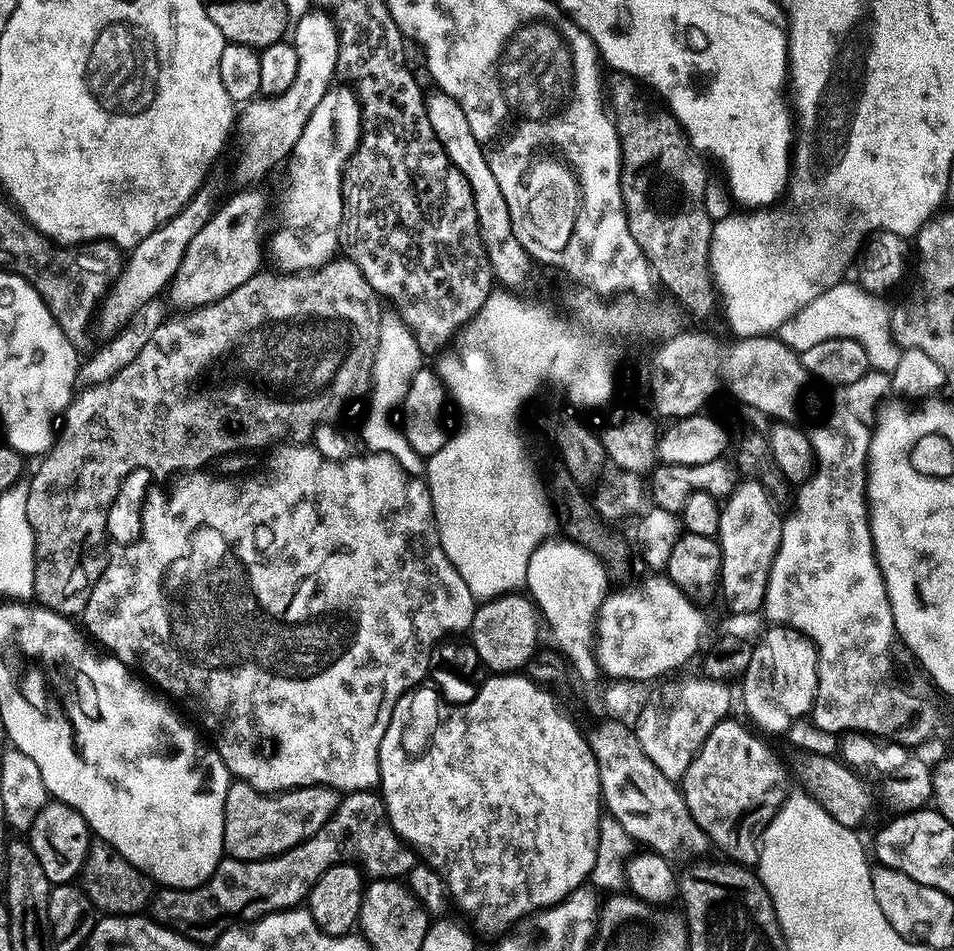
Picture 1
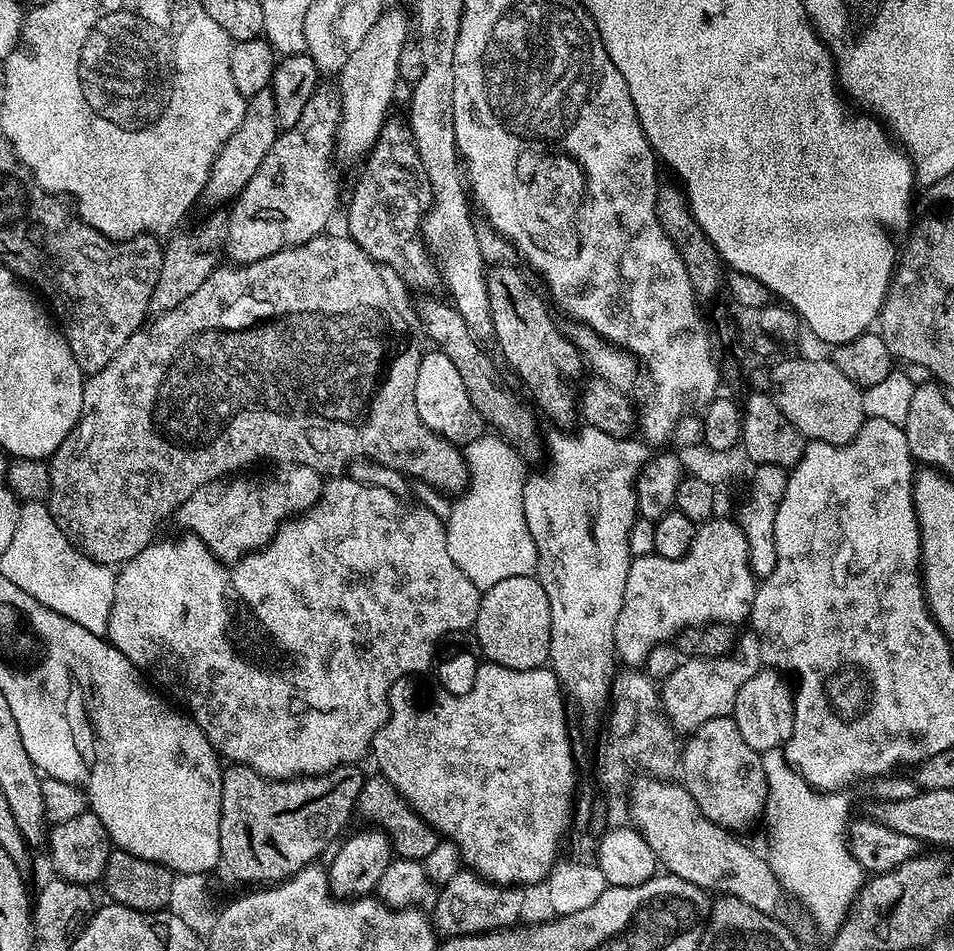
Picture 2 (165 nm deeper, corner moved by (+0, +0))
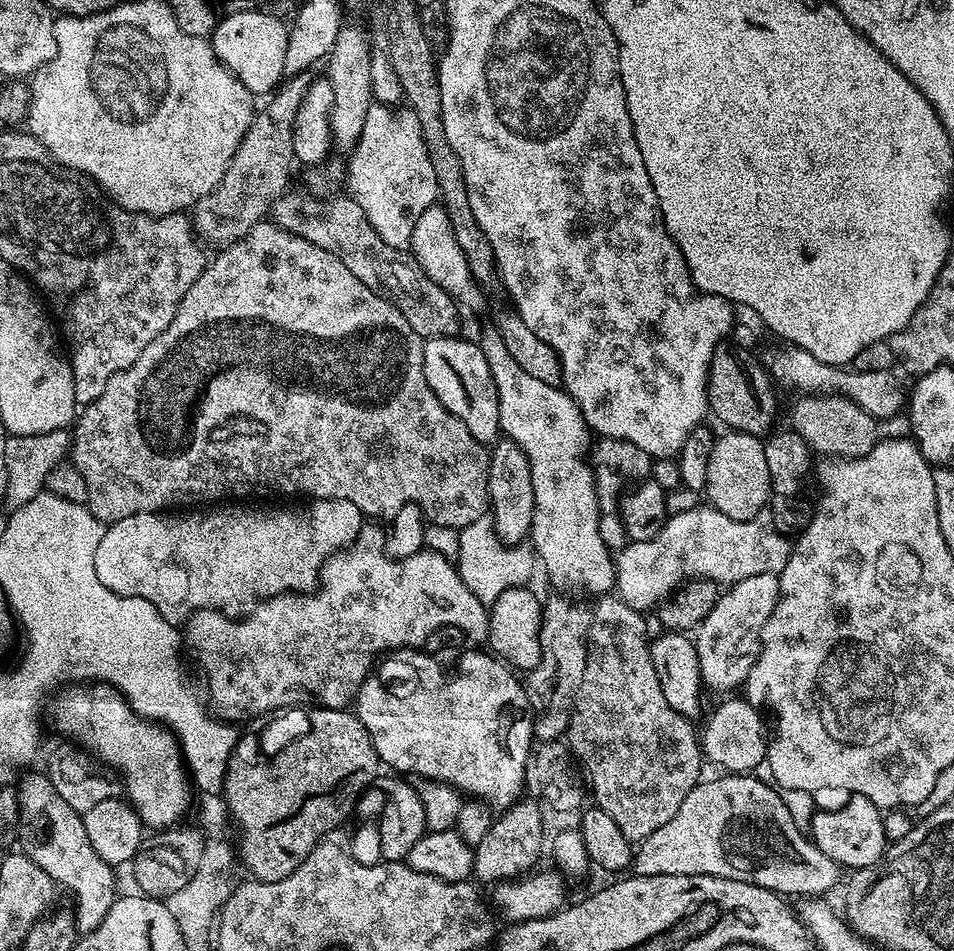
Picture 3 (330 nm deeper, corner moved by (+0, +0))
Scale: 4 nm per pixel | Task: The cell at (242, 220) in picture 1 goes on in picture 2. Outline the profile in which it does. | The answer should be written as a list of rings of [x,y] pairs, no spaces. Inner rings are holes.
[[[321,83],[317,87],[316,92],[310,98],[310,102],[306,102],[306,110],[302,110],[302,118],[298,118],[298,122],[294,126],[283,129],[279,133],[274,144],[266,153],[266,158],[263,159],[262,164],[255,171],[254,176],[250,178],[250,182],[241,190],[239,196],[231,205],[232,213],[227,213],[226,219],[228,221],[228,229],[226,230],[226,238],[224,239],[224,252],[226,253],[233,265],[249,264],[250,262],[258,262],[270,258],[270,254],[278,254],[283,248],[293,248],[299,244],[310,242],[315,236],[321,235],[325,231],[324,228],[332,220],[332,215],[336,212],[336,199],[340,196],[340,180],[336,177],[336,164],[332,159],[337,159],[338,153],[336,150],[336,131],[340,125],[340,93],[335,87],[332,88],[328,84]]]

